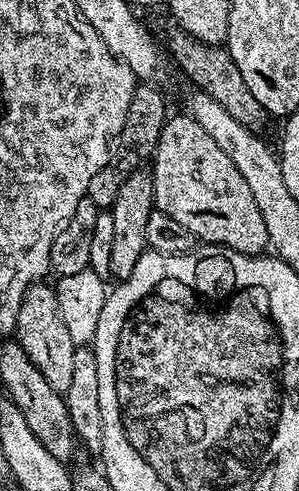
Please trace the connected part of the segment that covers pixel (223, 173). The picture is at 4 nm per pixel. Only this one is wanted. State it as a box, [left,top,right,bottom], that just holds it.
[150,114,270,255]

